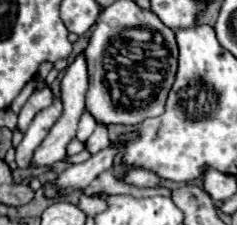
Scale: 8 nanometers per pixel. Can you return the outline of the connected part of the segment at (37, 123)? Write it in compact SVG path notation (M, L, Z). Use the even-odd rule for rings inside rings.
M56 99L48 109L42 109L42 111L34 117L34 121L32 121L30 127L28 127L28 131L24 133L24 139L22 139L20 145L16 147L16 163L18 163L18 167L22 167L22 169L30 167L32 153L34 153L36 147L44 141L44 137L50 133L52 125L60 119L62 111L64 111L64 109L62 109L62 103L60 103L60 99Z

